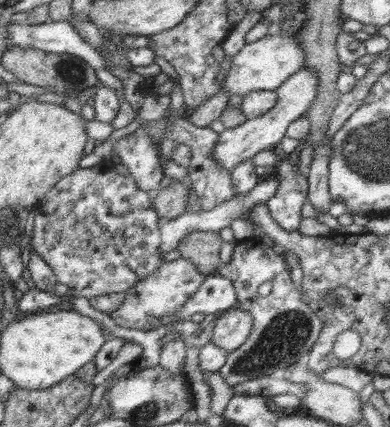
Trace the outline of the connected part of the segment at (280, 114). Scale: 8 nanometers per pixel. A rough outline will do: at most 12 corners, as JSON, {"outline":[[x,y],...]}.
{"outline":[[301,68],[276,90],[269,112],[223,130],[214,160],[231,171],[277,145],[317,96]]}

